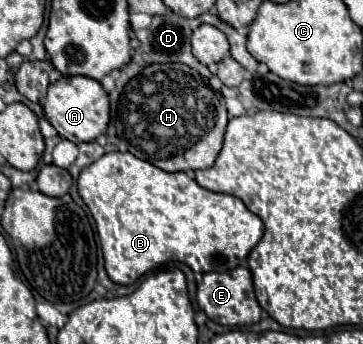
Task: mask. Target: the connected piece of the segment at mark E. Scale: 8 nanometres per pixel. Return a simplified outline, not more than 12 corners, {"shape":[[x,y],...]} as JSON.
{"shape":[[246,267],[204,273],[196,301],[208,319],[254,325],[262,313]]}

